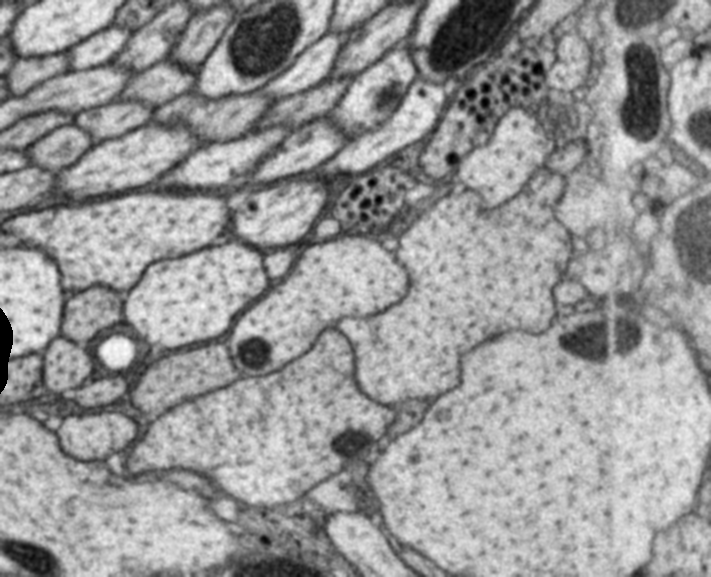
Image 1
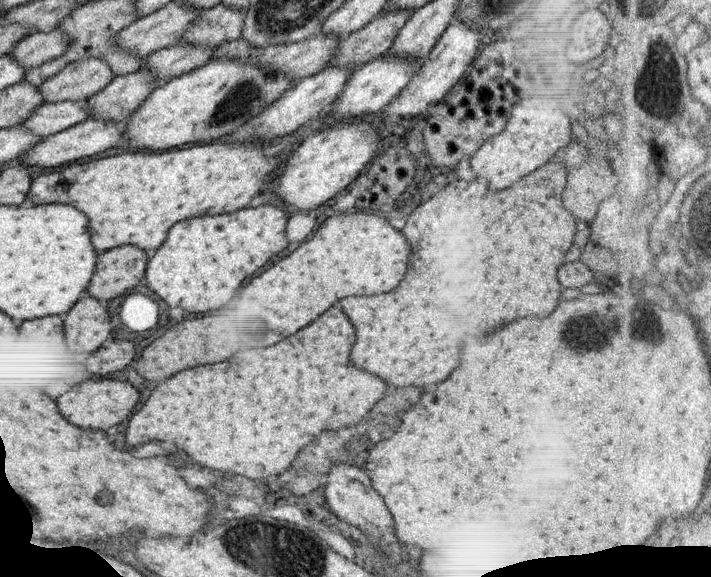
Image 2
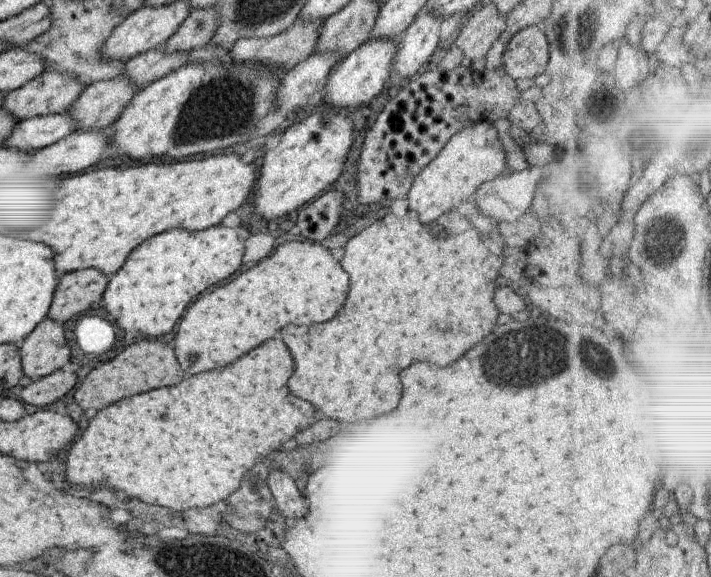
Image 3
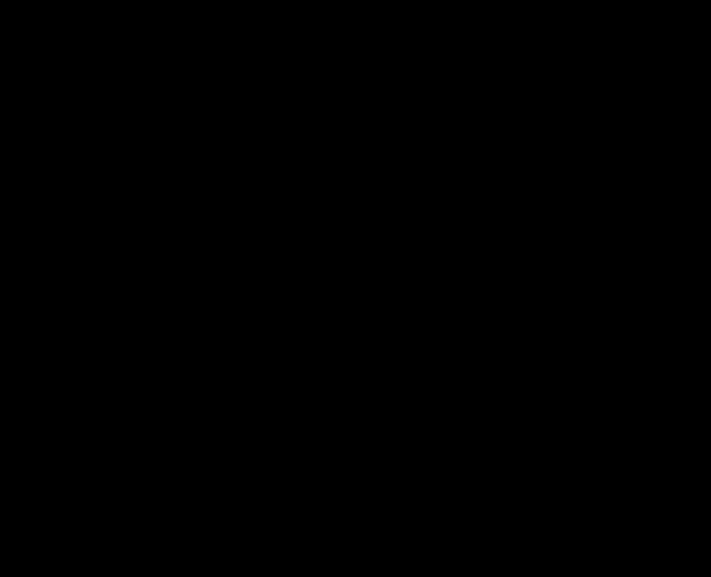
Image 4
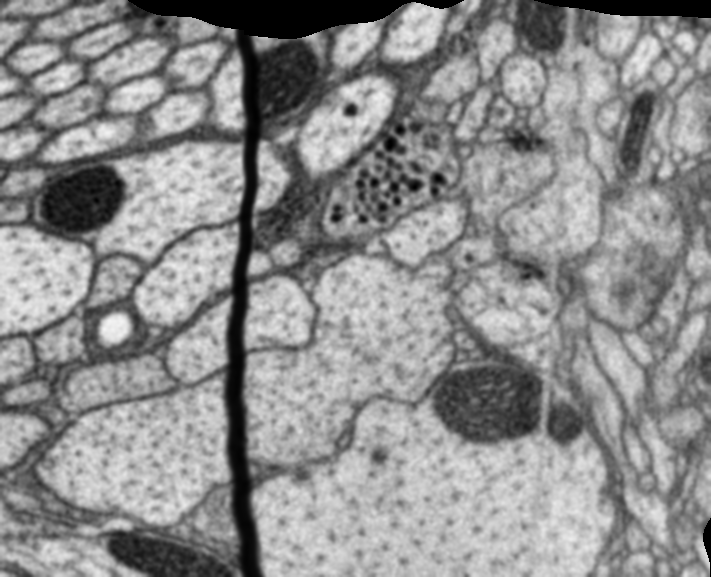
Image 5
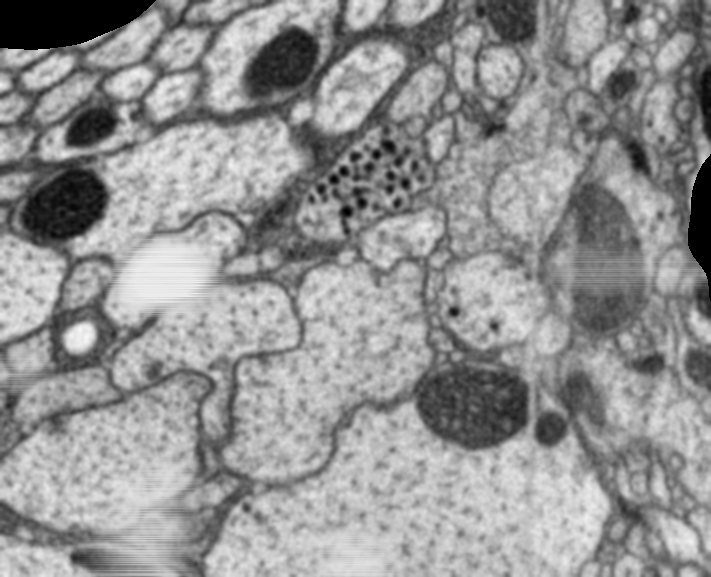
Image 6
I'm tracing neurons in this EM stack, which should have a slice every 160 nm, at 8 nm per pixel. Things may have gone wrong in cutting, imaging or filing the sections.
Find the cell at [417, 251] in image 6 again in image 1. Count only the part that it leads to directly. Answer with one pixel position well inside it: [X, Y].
[496, 171]

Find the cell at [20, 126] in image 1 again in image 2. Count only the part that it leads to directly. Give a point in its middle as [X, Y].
[76, 81]

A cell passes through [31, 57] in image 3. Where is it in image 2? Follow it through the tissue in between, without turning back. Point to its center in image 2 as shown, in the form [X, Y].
[35, 49]

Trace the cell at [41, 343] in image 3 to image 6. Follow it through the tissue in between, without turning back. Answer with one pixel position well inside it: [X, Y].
[26, 357]

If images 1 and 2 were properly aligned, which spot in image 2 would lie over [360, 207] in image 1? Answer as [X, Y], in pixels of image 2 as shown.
[377, 181]

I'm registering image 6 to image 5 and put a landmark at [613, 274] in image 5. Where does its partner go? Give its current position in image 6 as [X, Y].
[594, 265]

